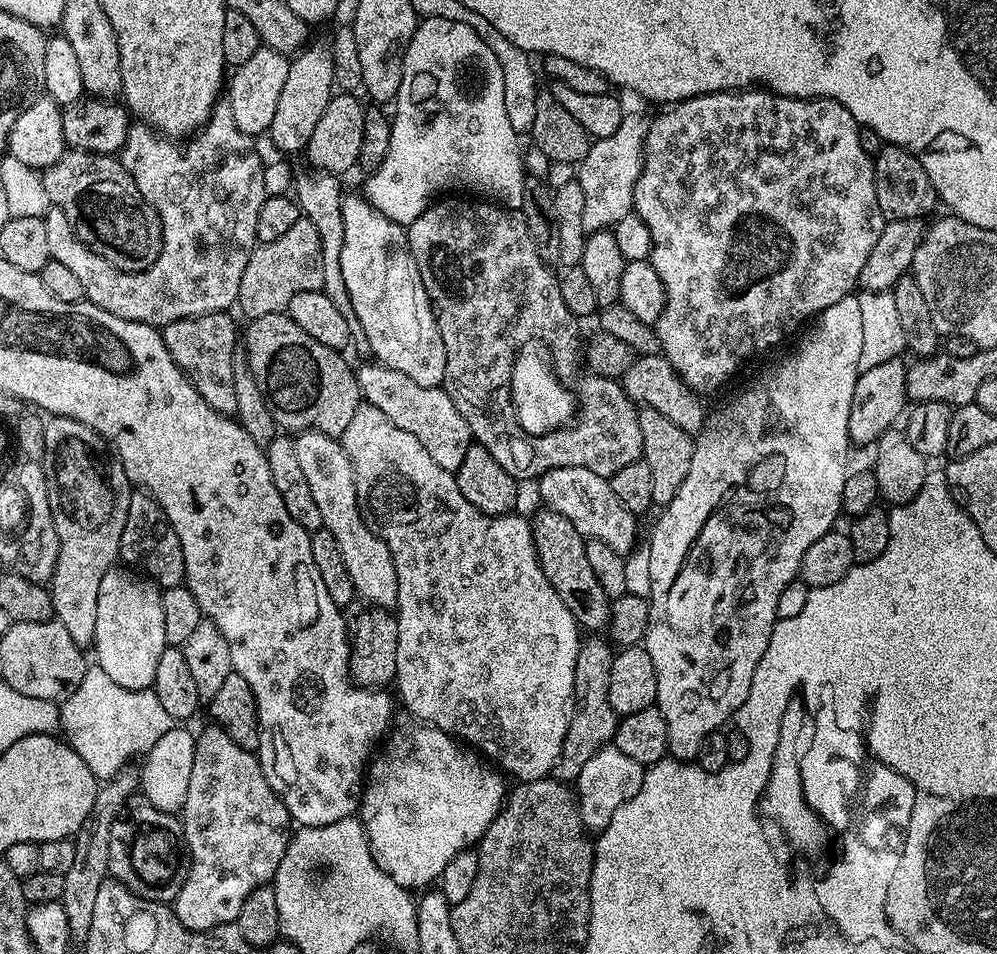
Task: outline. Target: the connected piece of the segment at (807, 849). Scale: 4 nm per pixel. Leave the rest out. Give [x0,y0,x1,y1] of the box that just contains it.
[760,697,828,856]

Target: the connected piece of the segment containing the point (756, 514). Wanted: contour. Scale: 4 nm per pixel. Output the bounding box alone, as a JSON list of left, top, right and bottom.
[642,294,862,762]

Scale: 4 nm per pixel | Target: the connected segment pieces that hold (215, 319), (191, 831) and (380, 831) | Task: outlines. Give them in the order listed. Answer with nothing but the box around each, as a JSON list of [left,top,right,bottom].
[[162,312,238,417],[174,726,290,933],[358,718,505,890]]

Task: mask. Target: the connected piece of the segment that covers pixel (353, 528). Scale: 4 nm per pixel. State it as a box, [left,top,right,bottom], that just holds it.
[295,431,398,609]

